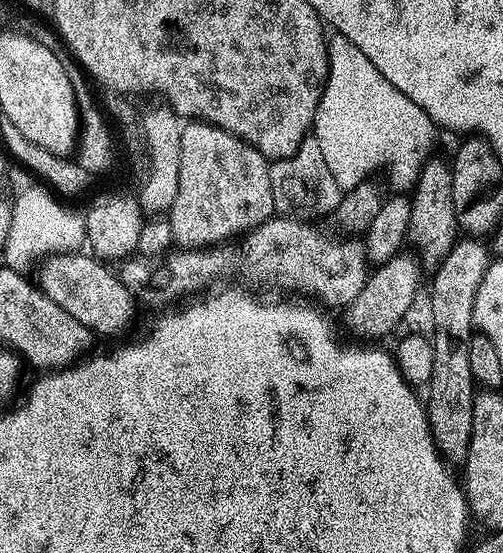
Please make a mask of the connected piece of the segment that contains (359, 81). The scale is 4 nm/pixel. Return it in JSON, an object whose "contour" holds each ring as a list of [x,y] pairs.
{"contour":[[[332,33],[327,38],[327,83],[323,85],[323,95],[315,113],[313,137],[320,148],[320,157],[324,169],[333,181],[339,185],[340,191],[348,192],[368,181],[374,170],[387,166],[387,174],[396,186],[396,191],[407,192],[415,185],[419,173],[428,165],[427,149],[431,146],[432,127],[426,115],[412,104],[401,92],[397,92],[373,68],[369,56],[361,52],[345,36]]]}

